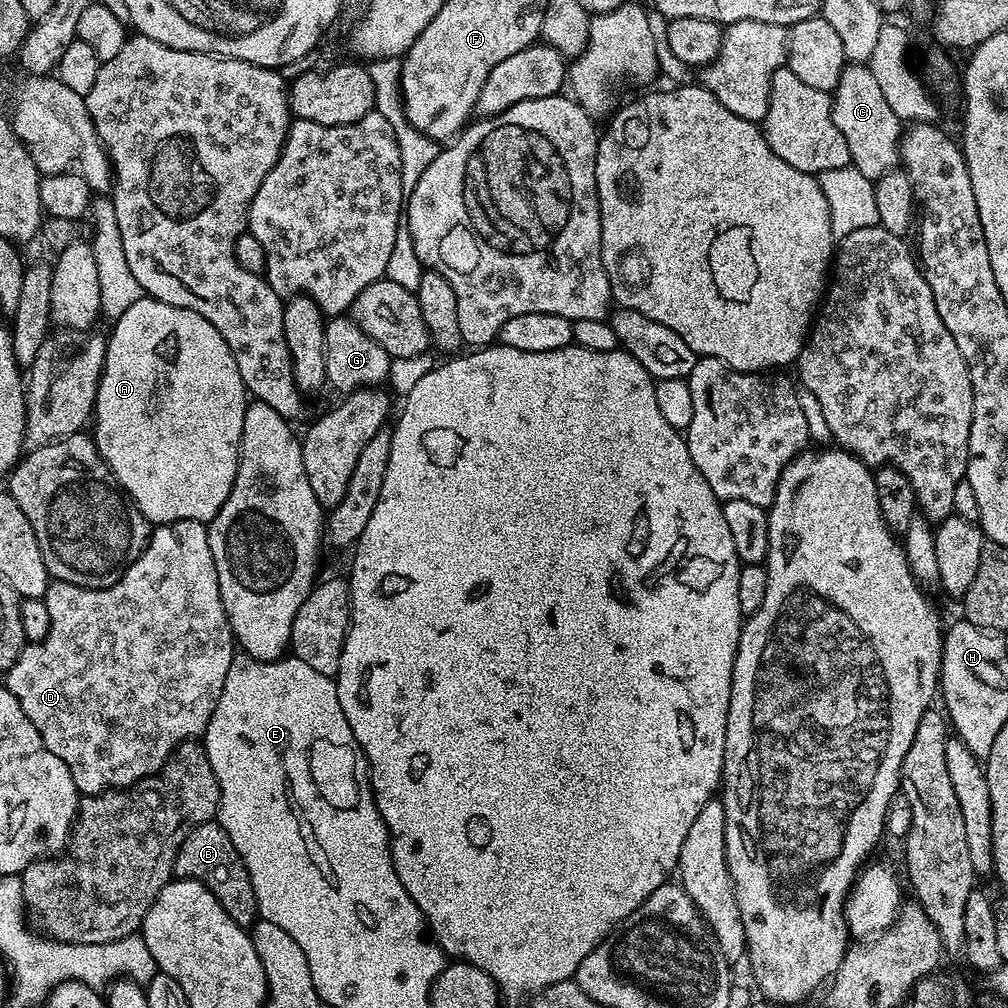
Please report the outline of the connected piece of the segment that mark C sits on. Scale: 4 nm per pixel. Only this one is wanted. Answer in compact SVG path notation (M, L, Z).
M845 63L831 98L834 126L842 130L842 138L846 138L846 146L850 146L851 165L873 182L893 171L901 163L902 121L898 114L894 114L894 110L890 110L867 63Z

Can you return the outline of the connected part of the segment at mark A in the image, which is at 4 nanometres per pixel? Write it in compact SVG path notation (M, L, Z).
M143 298L134 302L121 317L111 325L112 337L109 335L104 350L104 368L100 371L100 385L96 391L94 409L94 439L96 449L114 474L116 483L126 493L129 500L144 519L153 525L176 524L180 520L198 520L211 522L218 510L222 510L222 502L230 498L230 490L234 486L234 478L240 461L240 439L242 438L242 422L246 418L246 410L250 403L248 387L242 382L242 374L238 374L238 362L234 362L234 354L230 354L230 346L226 346L226 338L202 318L202 314L194 314L194 310L175 308L161 300Z

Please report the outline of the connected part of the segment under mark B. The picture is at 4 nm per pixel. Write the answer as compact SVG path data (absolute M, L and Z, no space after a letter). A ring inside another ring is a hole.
M218 822L199 824L184 840L184 845L176 853L175 875L180 878L197 880L204 884L218 898L218 902L241 926L251 926L256 923L258 913L254 886L250 882L250 874L238 854L234 850L234 842L226 834L226 830Z

